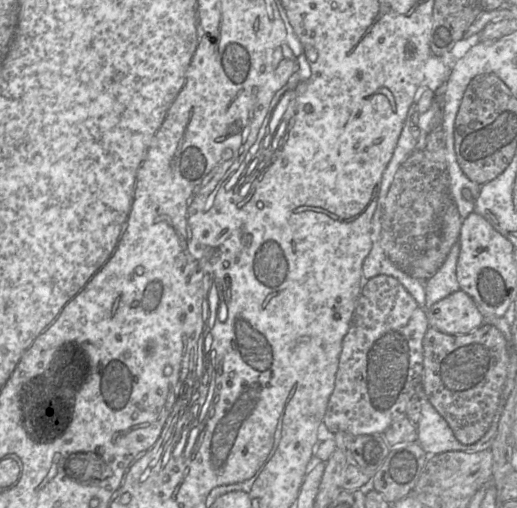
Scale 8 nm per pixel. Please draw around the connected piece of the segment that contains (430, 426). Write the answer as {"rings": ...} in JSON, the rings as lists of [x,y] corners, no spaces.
{"rings":[[[425,393],[420,398],[421,417],[416,424],[418,439],[417,443],[430,456],[452,451],[452,449],[467,449],[472,453],[489,449],[492,439],[488,431],[477,442],[471,445],[460,443],[454,436],[446,420],[436,411],[427,400]]]}

